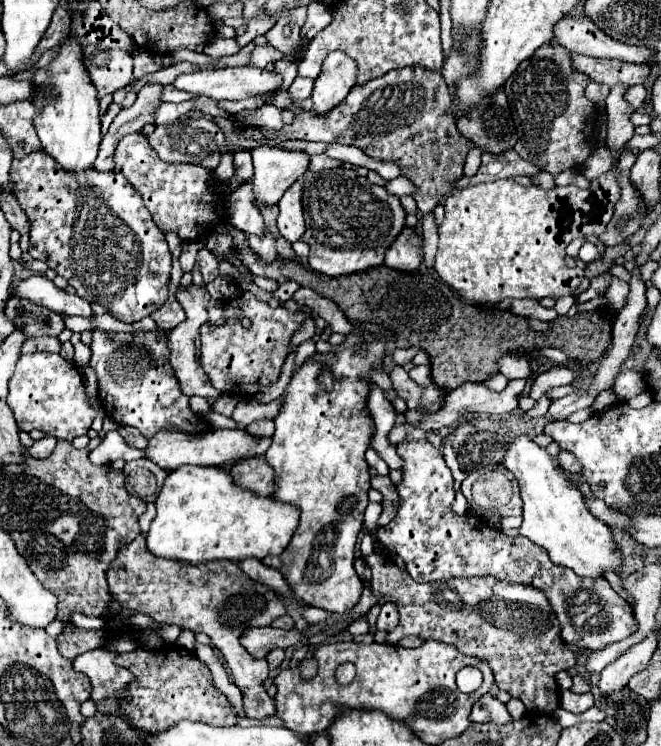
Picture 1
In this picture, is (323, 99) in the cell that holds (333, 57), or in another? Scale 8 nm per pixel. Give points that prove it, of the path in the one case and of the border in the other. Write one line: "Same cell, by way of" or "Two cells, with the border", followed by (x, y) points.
Same cell, by way of (333, 72)

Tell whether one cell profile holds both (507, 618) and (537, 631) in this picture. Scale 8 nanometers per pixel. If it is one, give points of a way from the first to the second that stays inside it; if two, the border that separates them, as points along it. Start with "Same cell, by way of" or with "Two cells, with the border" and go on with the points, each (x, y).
Same cell, by way of (523, 621)

